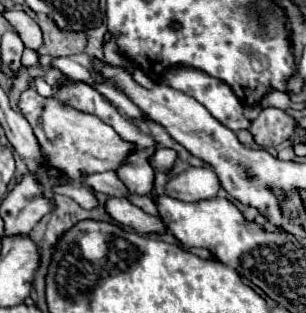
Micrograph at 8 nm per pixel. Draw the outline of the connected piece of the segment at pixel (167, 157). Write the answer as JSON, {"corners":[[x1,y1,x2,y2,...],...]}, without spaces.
{"corners":[[157,147,155,155,151,157,151,165,157,169,157,171,163,171,163,169,171,169,173,163,177,159,177,153,173,149,165,149,165,147]]}

